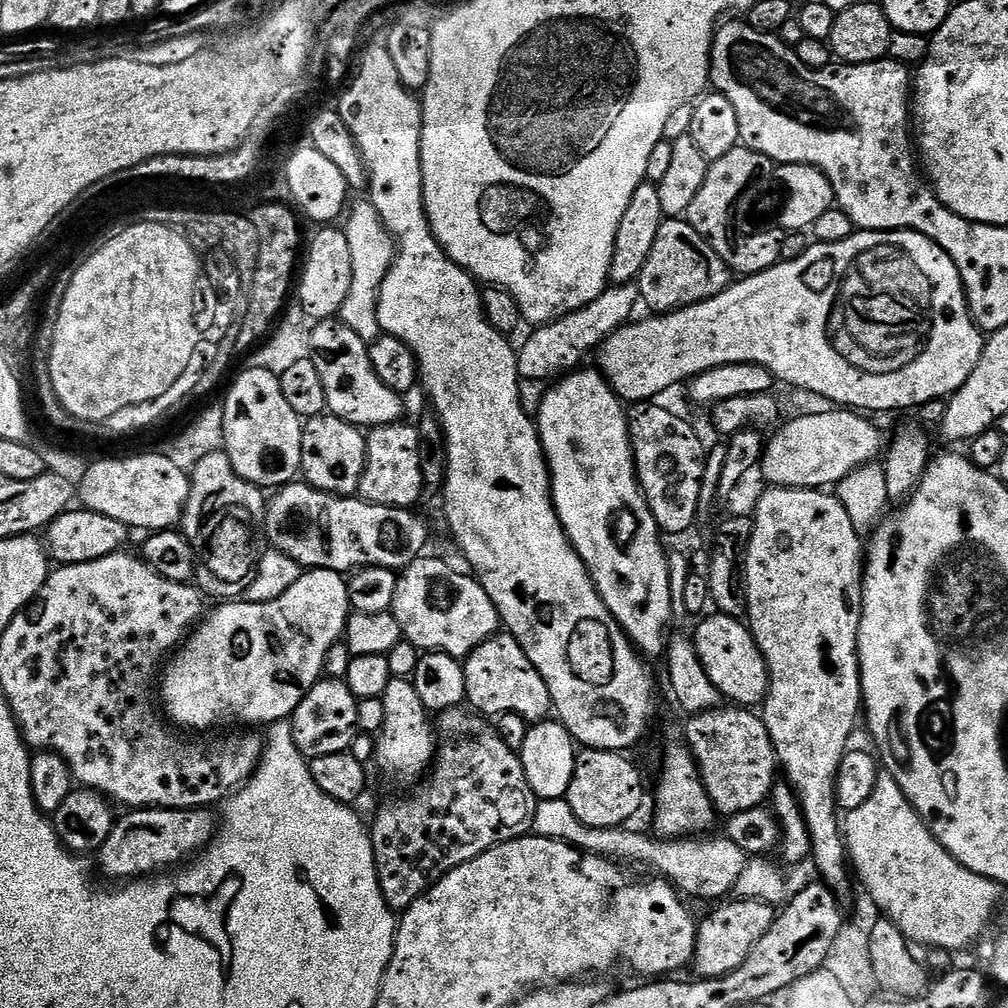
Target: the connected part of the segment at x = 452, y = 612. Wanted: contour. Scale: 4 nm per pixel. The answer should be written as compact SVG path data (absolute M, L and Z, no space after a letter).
M421 558L399 573L390 611L398 622L403 639L424 652L442 651L457 658L467 658L475 648L482 646L482 642L501 631L500 614L490 600L490 594L486 594L475 575L464 572L455 572L444 560Z

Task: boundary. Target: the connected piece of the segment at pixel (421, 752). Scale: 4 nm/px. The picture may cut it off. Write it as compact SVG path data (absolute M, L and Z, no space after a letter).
M408 678L392 679L390 686L386 686L382 699L386 718L376 742L375 763L381 764L385 774L396 780L419 781L433 763L438 751L438 739L432 733L432 724L428 721L430 713L424 707L422 698L418 698L418 690Z

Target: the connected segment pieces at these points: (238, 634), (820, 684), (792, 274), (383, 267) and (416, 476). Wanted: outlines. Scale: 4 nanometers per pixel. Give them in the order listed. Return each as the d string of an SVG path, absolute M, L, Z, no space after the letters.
M313 568L305 571L281 597L274 598L273 601L262 602L261 604L250 604L245 602L224 602L207 613L200 623L184 637L179 648L167 661L162 672L162 679L158 684L158 696L162 701L163 711L167 719L173 725L184 728L216 728L219 724L236 724L232 726L271 726L280 720L288 720L298 710L302 698L310 694L310 690L325 675L324 659L328 657L328 651L334 645L341 643L344 631L348 628L348 617L353 611L352 598L348 591L348 580L341 573L331 572L325 568Z
M769 487L758 501L752 522L752 537L748 543L748 552L742 557L744 562L744 585L748 595L748 610L746 623L752 630L752 636L764 655L768 667L768 695L764 697L762 705L762 719L766 730L772 739L776 751L777 765L782 769L782 776L792 785L796 799L800 801L800 809L810 834L812 851L811 863L816 863L820 871L819 879L828 885L836 895L843 896L850 884L848 849L844 842L842 831L842 816L838 811L836 799L836 775L839 763L850 748L848 739L856 728L856 719L862 716L862 697L860 695L860 659L858 658L858 626L860 625L860 590L862 587L862 536L854 530L854 522L850 522L850 514L846 514L846 506L831 491L819 488L779 488Z
M901 230L899 232L865 232L853 231L850 238L833 244L819 242L809 246L802 255L793 260L781 260L773 268L762 270L753 276L746 276L729 283L727 288L722 289L717 296L709 300L703 300L692 304L688 308L677 308L674 312L649 315L649 320L629 322L620 327L616 332L605 338L604 343L598 348L600 354L599 371L612 385L620 399L625 402L648 402L659 392L672 388L675 384L691 381L708 372L712 368L721 368L727 364L760 364L766 370L770 370L777 381L785 380L804 392L813 392L824 400L833 400L833 405L843 406L848 410L859 410L864 414L872 412L896 412L899 408L911 408L916 410L921 404L931 400L944 400L958 391L974 374L974 366L978 366L978 358L984 349L985 337L980 327L972 320L968 309L968 297L964 294L964 283L958 274L958 266L930 238L926 238L917 232Z
M371 202L353 203L347 215L344 233L350 242L350 262L354 262L354 278L350 282L350 294L346 294L346 302L342 306L339 319L344 321L358 338L366 342L377 340L382 335L382 329L376 323L376 297L386 278L394 259L394 237L388 228L380 221L376 207Z
M408 423L387 424L367 433L366 466L360 479L359 495L372 504L411 509L416 500L416 491L422 488L420 430L415 423Z

